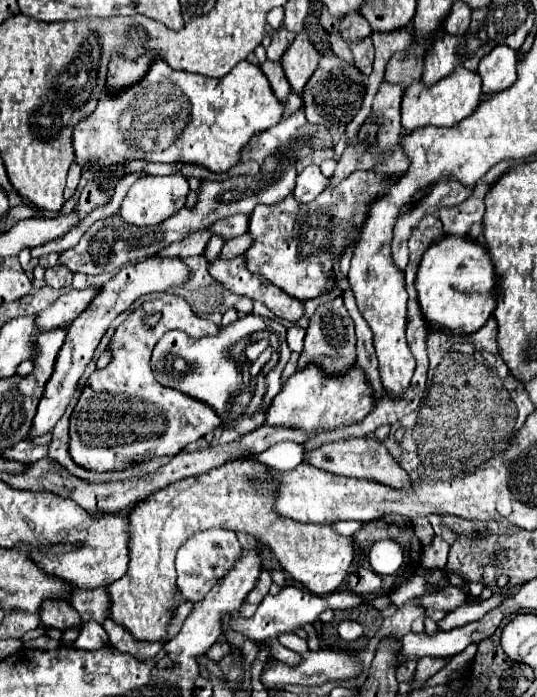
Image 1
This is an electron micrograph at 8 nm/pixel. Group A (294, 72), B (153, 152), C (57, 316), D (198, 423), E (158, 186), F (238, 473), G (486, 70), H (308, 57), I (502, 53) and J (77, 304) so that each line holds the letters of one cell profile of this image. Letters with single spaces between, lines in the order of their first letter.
A H
B
C J
D
E
F
G I

